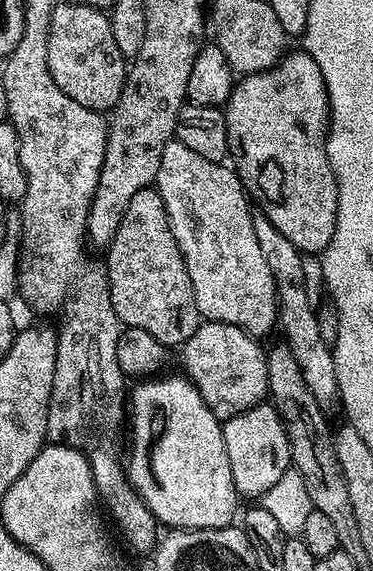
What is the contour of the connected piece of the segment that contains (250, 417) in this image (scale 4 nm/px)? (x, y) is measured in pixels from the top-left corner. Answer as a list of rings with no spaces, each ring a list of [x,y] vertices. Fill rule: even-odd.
[[[262,403],[239,415],[227,418],[222,424],[221,430],[223,431],[223,443],[227,447],[227,459],[231,463],[231,479],[235,479],[235,487],[242,498],[259,499],[267,491],[271,491],[271,487],[275,487],[275,482],[291,468],[289,440],[285,424],[277,416],[277,410],[273,408],[272,404]]]

